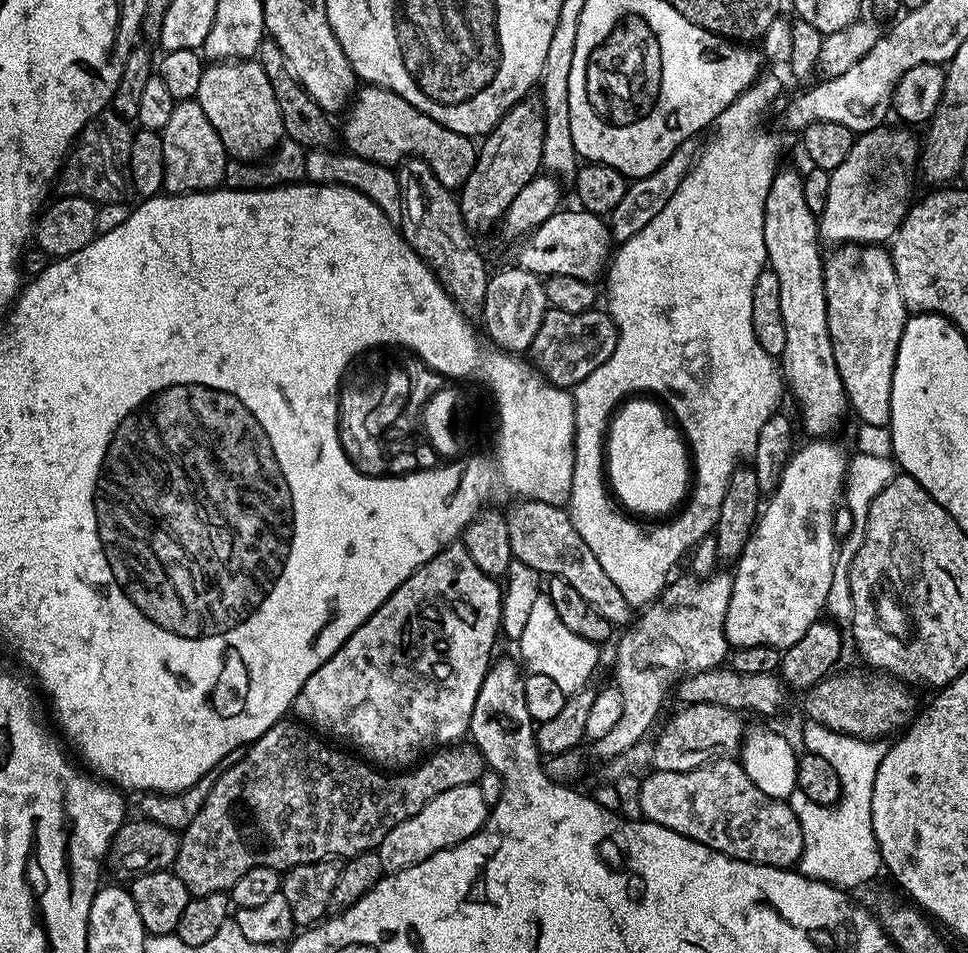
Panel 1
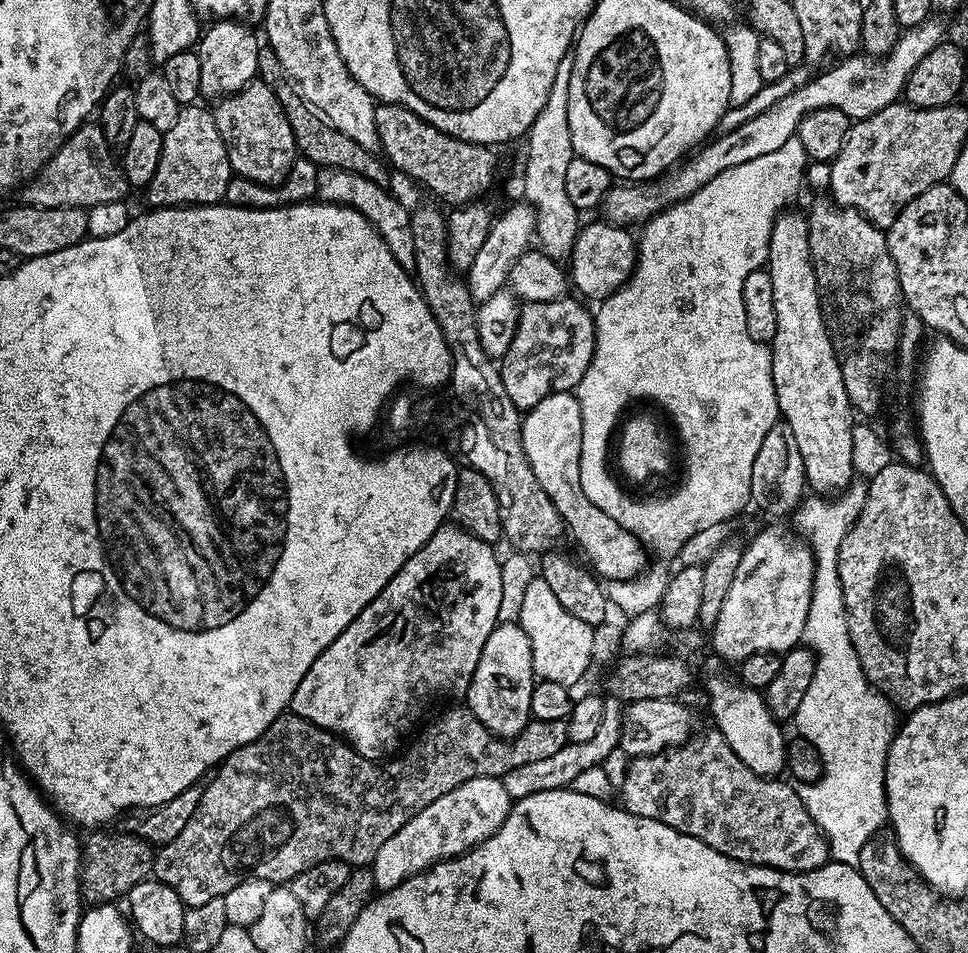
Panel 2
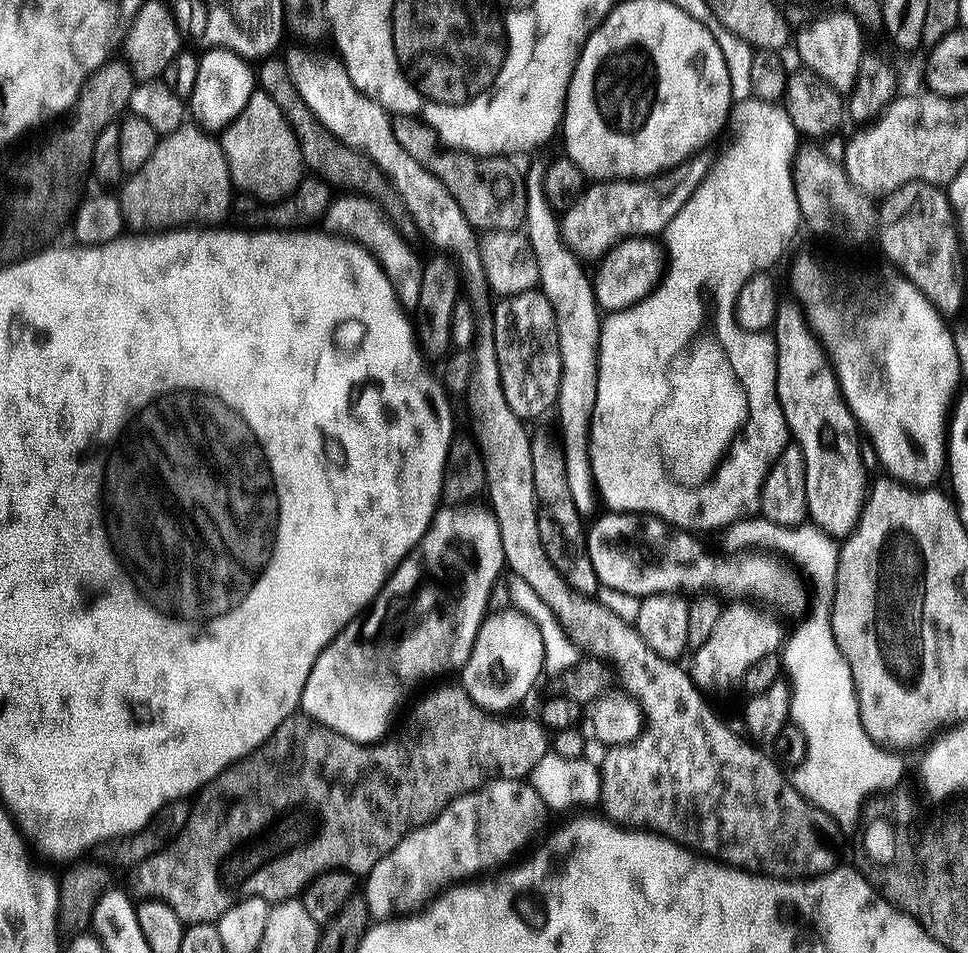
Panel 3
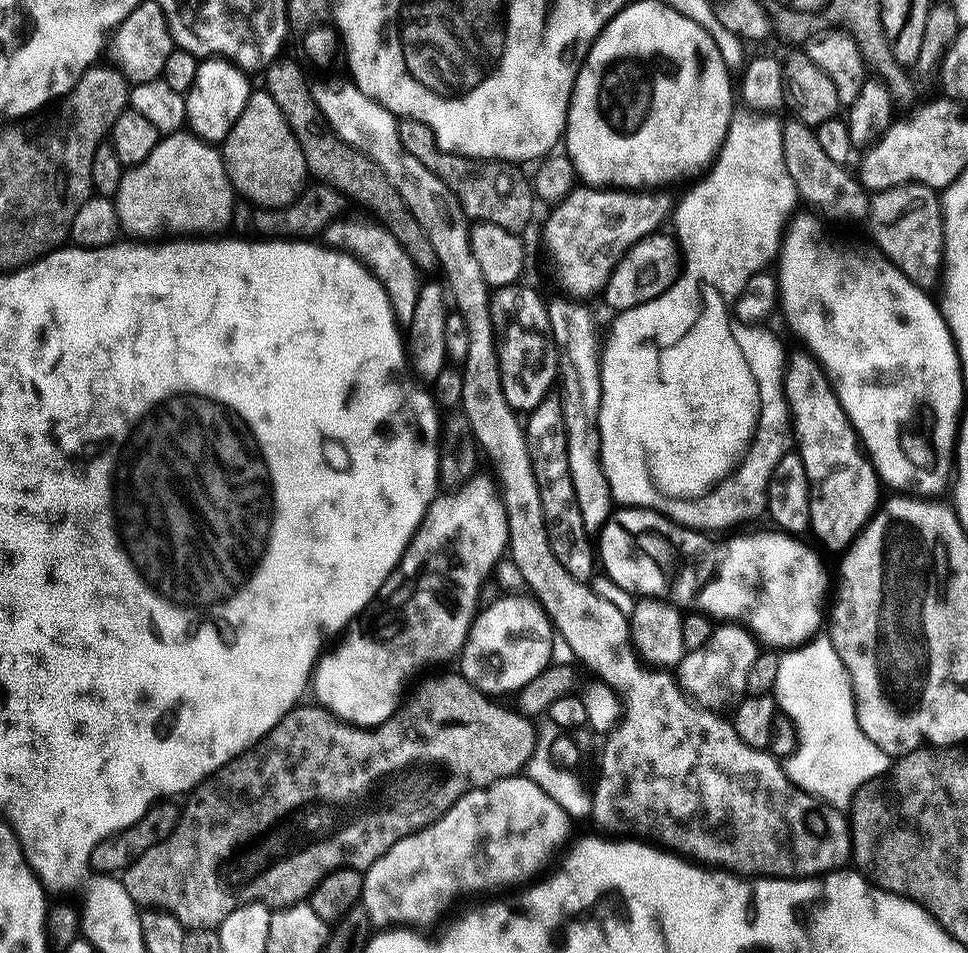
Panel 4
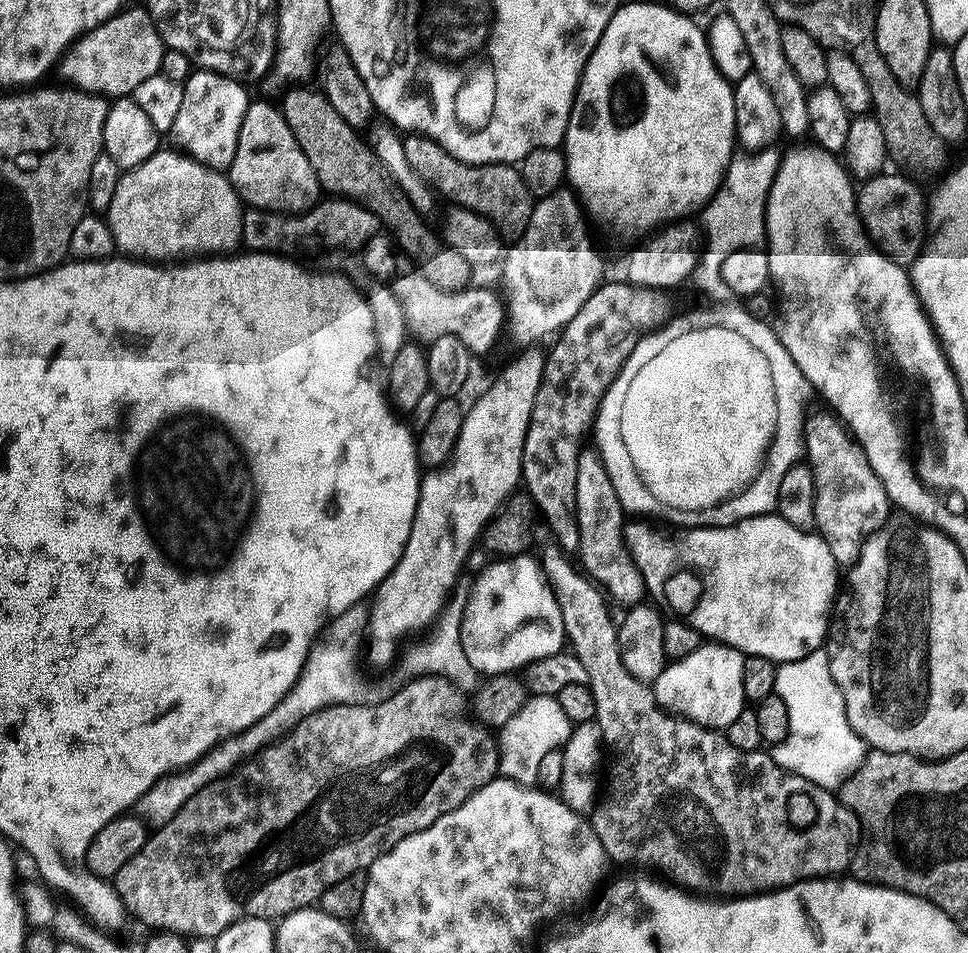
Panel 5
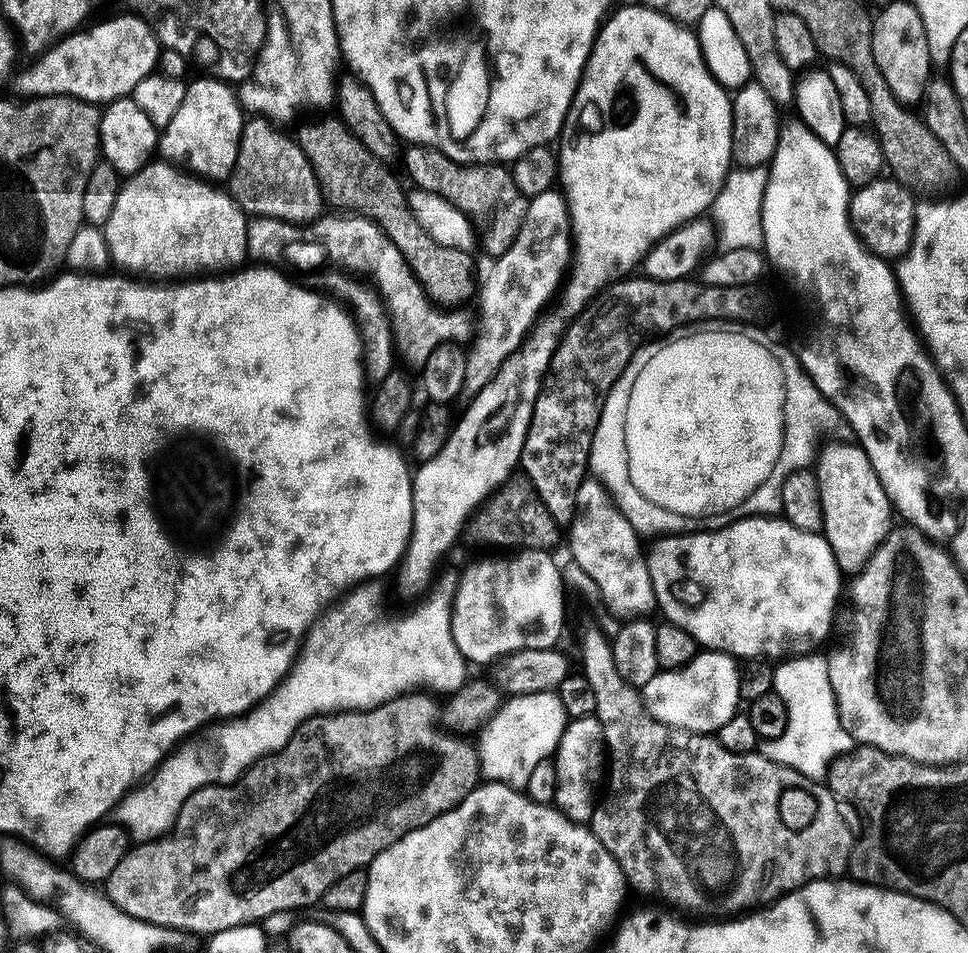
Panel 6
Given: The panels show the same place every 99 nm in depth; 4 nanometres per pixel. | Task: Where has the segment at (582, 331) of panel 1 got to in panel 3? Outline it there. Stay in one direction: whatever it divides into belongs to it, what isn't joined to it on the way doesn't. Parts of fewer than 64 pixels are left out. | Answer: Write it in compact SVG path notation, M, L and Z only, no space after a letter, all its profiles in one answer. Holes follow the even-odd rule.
M539 290L505 296L502 305L504 313L494 330L494 355L498 358L502 394L506 394L513 417L520 422L529 422L546 412L551 413L560 393L563 362L556 314L554 306Z

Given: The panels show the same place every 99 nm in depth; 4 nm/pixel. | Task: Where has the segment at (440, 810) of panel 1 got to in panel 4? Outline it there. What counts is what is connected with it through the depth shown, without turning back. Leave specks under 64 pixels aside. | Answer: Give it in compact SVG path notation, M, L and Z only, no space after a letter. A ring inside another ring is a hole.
M517 774L505 780L494 782L489 788L479 788L473 792L467 792L441 820L435 820L433 824L426 826L422 831L402 838L393 848L386 850L386 854L382 854L366 869L364 872L362 906L368 911L368 919L373 925L403 926L408 930L424 930L427 924L434 923L451 906L452 896L476 896L479 892L496 892L499 888L516 888L519 884L524 883L524 885L527 885L533 879L531 876L535 872L540 872L547 866L548 859L555 854L556 848L562 847L561 849L563 849L569 843L567 840L568 835L572 832L572 824L573 821L566 814L566 810L562 810L562 806L558 802L554 802L554 798L550 798L550 794L546 794L524 774Z

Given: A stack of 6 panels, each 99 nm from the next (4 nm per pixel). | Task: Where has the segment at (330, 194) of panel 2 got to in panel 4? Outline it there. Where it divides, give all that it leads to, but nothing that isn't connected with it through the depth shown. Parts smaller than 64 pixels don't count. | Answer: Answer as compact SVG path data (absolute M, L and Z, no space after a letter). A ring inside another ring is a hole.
M333 222L324 229L323 243L327 247L343 250L355 256L384 287L388 300L392 304L392 313L396 316L397 325L408 325L410 318L414 318L414 306L418 302L421 286L421 281L416 280L418 269L410 258L410 254L406 254L406 250L402 250L398 238L394 238L394 234L390 234L390 230L386 230L381 224L375 222L367 222L368 224L340 223Z

